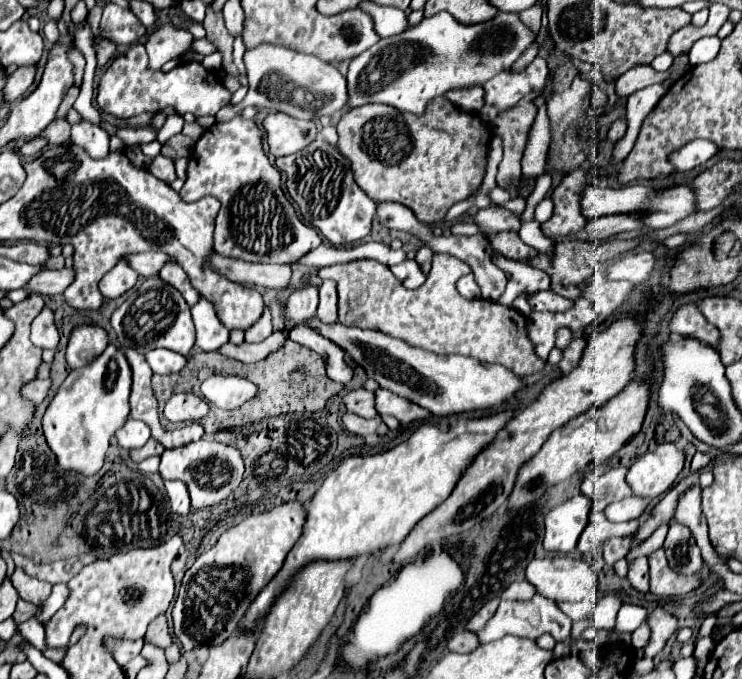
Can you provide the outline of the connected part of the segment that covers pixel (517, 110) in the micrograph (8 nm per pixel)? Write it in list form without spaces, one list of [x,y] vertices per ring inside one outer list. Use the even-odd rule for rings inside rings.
[[[537,93],[523,97],[517,107],[511,107],[509,111],[493,119],[495,133],[503,137],[503,161],[497,171],[497,185],[503,189],[513,187],[513,181],[521,181],[523,177],[521,159],[537,115],[537,107],[531,105],[533,97],[537,97]]]

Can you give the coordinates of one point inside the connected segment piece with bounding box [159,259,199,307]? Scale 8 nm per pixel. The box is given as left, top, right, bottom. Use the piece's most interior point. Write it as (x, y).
(173, 273)

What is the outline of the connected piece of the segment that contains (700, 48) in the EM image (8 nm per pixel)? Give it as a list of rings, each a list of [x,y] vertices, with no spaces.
[[[717,35],[713,37],[701,37],[697,43],[693,43],[691,51],[689,51],[689,61],[701,61],[707,63],[711,59],[717,57],[721,47],[721,39]]]

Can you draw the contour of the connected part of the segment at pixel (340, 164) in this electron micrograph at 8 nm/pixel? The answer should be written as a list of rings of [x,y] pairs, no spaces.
[[[317,137],[301,151],[279,157],[275,161],[279,171],[287,173],[287,191],[299,205],[299,211],[307,223],[317,227],[325,239],[333,245],[353,243],[363,239],[371,231],[371,221],[377,213],[377,201],[373,201],[353,179],[349,159],[331,143]]]

